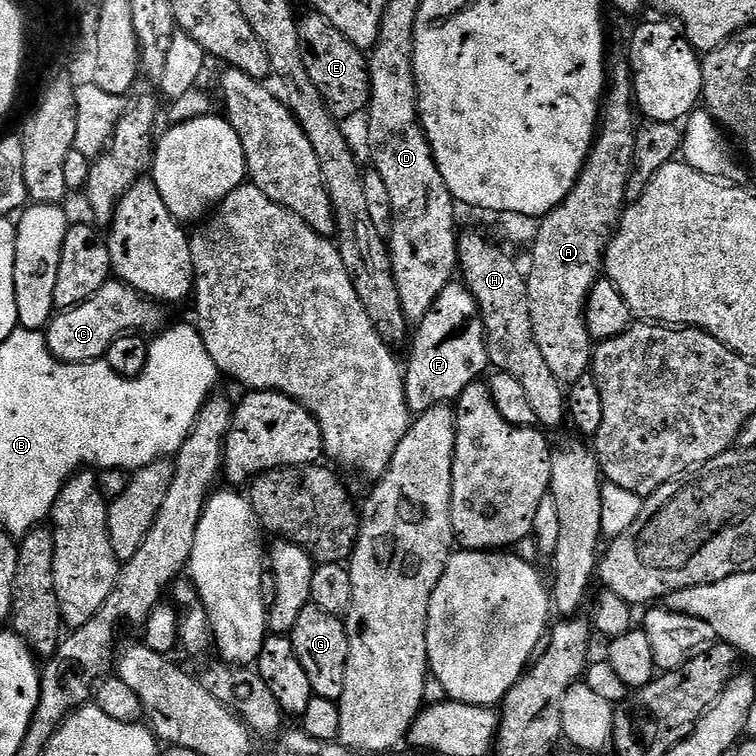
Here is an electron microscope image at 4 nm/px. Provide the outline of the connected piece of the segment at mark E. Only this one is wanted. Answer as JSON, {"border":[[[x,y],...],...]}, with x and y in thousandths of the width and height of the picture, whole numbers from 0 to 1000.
{"border":[[[409,15],[409,21],[396,28],[397,60],[399,77],[405,82],[405,98],[421,114],[421,124],[431,135],[437,151],[446,159],[459,160],[459,153],[471,153],[487,142],[489,103],[487,102],[487,79],[483,70],[455,49],[438,29],[422,16]]]}

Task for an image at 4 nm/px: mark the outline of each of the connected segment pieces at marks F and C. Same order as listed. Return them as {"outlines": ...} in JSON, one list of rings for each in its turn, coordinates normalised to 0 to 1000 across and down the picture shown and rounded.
{"outlines":[[[[599,373],[579,389],[574,405],[553,425],[544,446],[545,472],[537,476],[534,515],[540,541],[548,548],[569,542],[581,534],[597,536],[628,503],[647,491],[646,459],[635,406],[612,374]]],[[[148,368],[102,407],[70,417],[61,435],[63,460],[69,472],[83,481],[115,481],[119,476],[142,472],[146,458],[157,444],[205,440],[218,427],[216,411],[208,398],[187,392],[171,376]]]]}

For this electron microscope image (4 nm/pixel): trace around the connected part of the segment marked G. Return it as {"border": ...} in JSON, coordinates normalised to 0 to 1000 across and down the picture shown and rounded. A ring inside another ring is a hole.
{"border":[[[411,798],[405,807],[399,807],[399,812],[394,812],[394,823],[389,823],[384,845],[394,865],[394,876],[399,876],[399,886],[405,886],[405,897],[410,897],[414,917],[447,929],[458,907],[460,832],[456,821],[442,812],[431,812],[431,807]]]}

